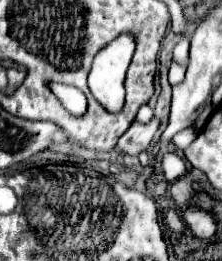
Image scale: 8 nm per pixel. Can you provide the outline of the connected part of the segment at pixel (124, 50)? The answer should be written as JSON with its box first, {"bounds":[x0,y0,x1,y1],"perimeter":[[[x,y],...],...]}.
{"bounds":[89,35,135,113],"perimeter":[[[119,35],[119,39],[113,39],[95,55],[93,69],[89,73],[89,91],[111,113],[123,109],[125,77],[133,51],[135,41],[131,35]]]}

